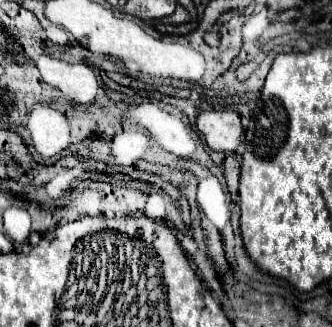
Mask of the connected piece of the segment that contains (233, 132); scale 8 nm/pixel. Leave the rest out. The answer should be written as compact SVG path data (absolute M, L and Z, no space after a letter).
M204 110L196 120L196 128L212 150L222 152L234 152L244 130L240 114L234 110Z

